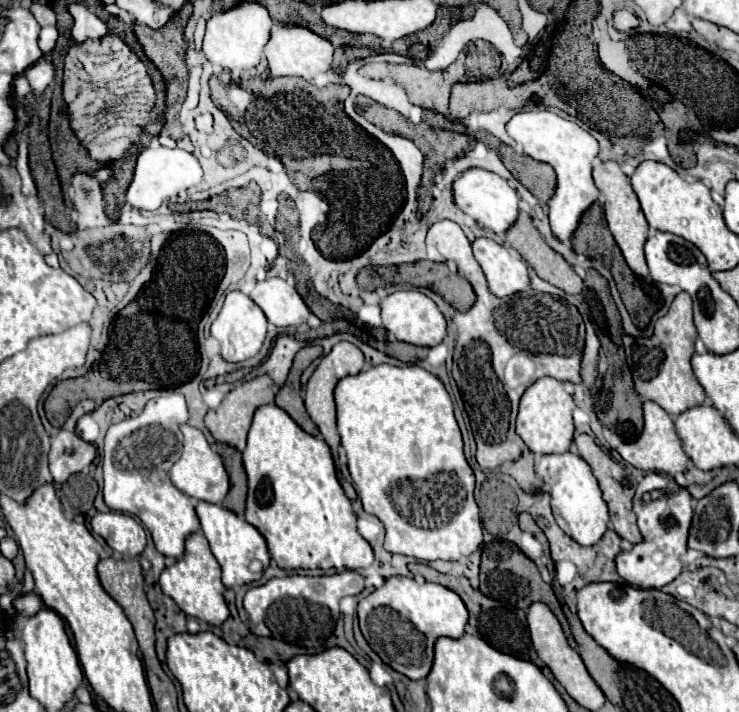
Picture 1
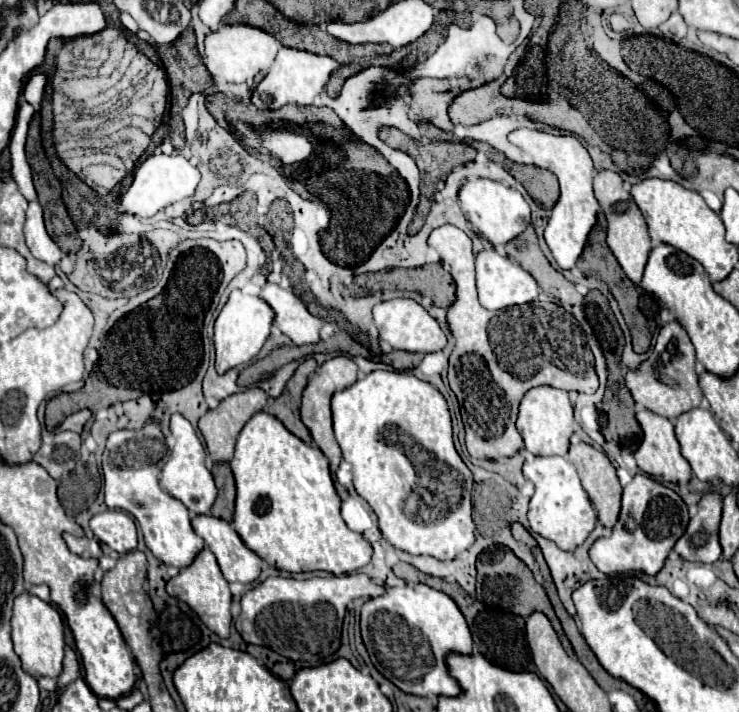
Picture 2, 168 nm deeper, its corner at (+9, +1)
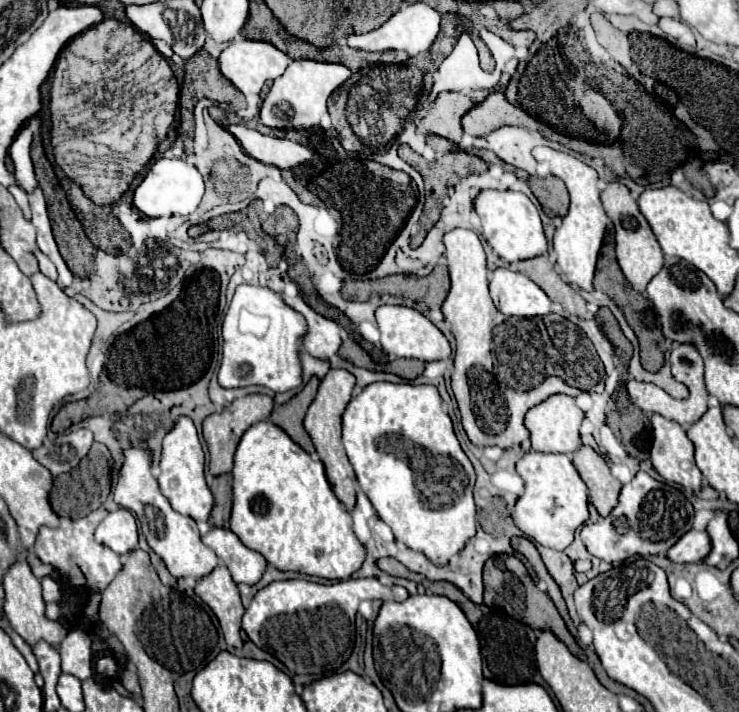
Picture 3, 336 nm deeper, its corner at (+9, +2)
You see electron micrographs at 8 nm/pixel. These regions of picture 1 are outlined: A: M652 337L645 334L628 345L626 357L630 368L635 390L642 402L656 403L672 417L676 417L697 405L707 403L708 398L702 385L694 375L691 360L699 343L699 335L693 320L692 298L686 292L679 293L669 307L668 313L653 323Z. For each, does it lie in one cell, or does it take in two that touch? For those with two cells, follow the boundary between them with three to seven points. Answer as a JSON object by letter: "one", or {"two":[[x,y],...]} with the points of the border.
{"A":"one"}

